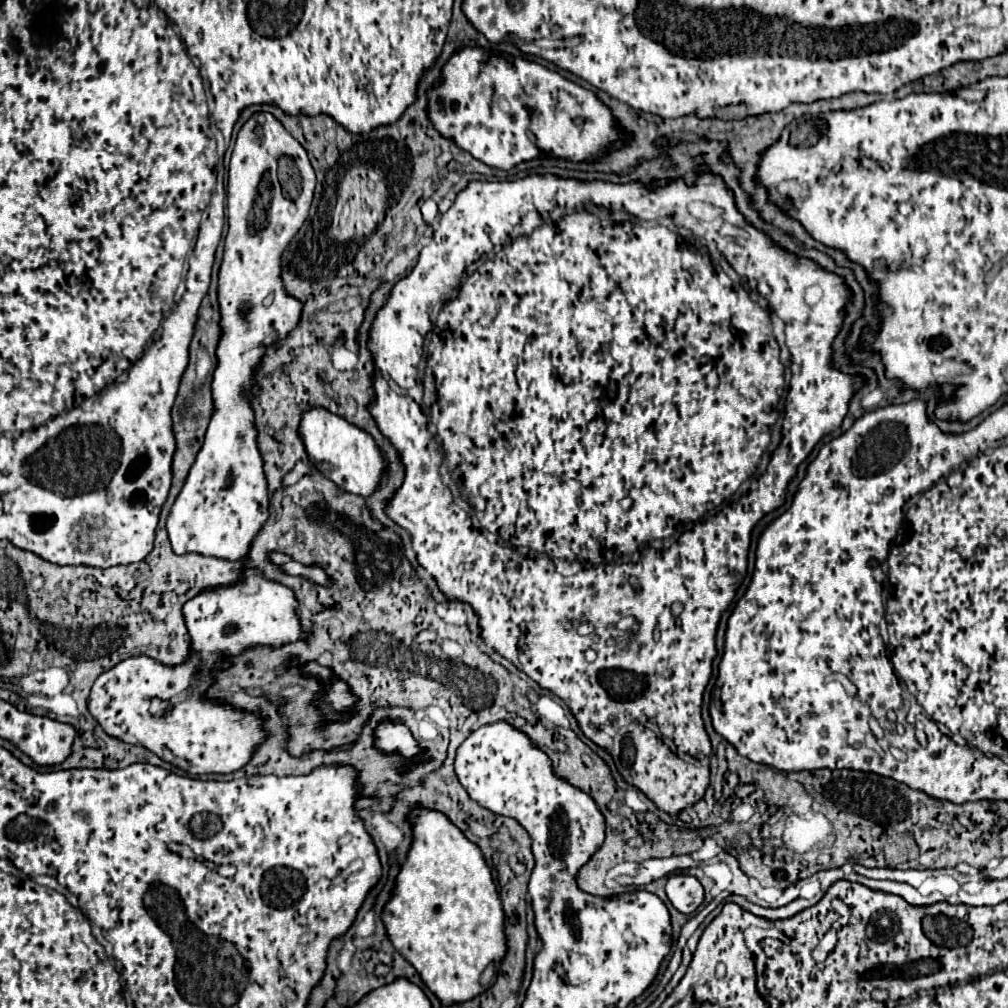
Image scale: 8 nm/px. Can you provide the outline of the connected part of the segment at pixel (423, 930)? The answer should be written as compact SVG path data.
M415 810L411 816L415 840L407 854L407 862L399 870L397 886L391 902L383 910L383 922L393 946L413 964L425 986L439 998L443 1006L467 1002L487 988L479 978L489 964L503 962L507 954L507 936L503 928L503 908L497 894L491 870L477 846L469 842L457 826L453 826L441 812Z

